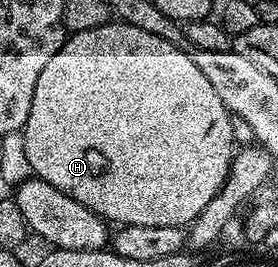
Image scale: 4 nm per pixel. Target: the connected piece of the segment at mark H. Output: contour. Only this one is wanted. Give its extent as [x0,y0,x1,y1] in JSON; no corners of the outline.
[23,22,235,226]

